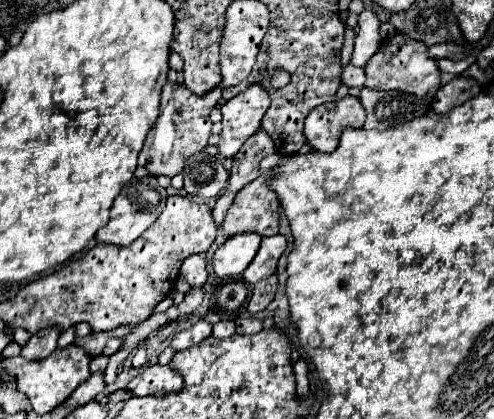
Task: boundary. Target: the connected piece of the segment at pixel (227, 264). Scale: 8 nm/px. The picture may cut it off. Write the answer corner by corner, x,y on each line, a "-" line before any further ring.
255,232
231,236
213,256
213,270
221,280
241,276
251,264
261,244
261,236

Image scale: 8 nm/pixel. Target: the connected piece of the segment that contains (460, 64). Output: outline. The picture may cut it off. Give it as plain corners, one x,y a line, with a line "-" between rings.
470,56
466,59
453,61
450,59
439,59
435,60
441,72
452,73
454,75
462,74
468,69
473,63
476,62
476,57

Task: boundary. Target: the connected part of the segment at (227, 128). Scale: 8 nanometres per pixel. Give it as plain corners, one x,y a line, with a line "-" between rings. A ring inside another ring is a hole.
251,84
239,96
221,106
223,132
219,142
219,152
233,158
245,140
261,130
261,118
265,116
271,98
261,84

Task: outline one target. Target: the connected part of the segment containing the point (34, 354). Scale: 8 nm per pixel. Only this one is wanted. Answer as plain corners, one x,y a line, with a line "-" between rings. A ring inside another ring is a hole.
43,330
43,334
31,336
31,340
23,346
21,356
29,362
43,360
47,358
47,354
51,354
57,348
57,338
59,338
59,330

